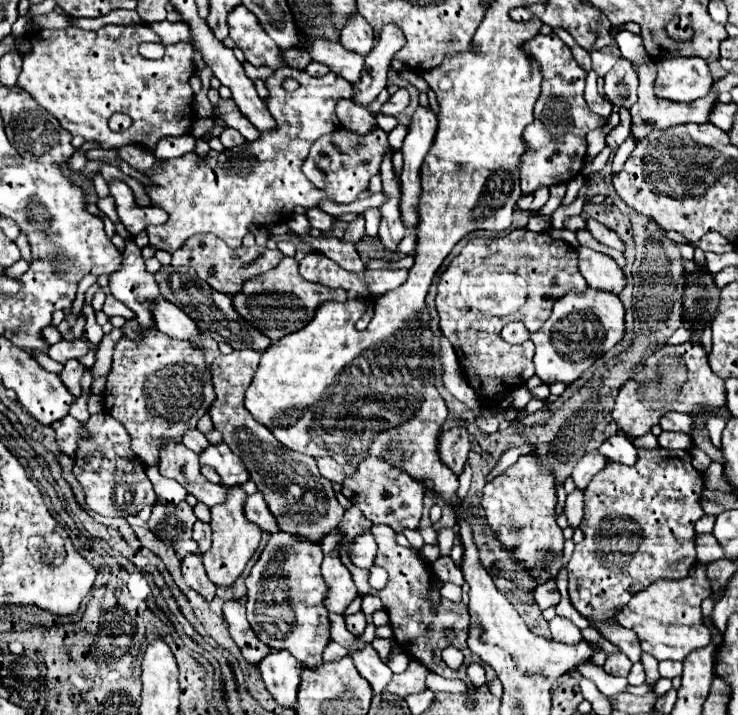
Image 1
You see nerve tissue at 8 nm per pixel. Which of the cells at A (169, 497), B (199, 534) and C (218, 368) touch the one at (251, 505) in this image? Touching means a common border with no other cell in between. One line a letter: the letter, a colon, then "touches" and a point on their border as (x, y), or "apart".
A: apart
B: apart
C: touches (268, 510)

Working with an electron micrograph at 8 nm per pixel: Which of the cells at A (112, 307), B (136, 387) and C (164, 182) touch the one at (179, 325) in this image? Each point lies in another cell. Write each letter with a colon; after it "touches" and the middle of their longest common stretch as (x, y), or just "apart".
A: apart
B: touches (174, 337)
C: apart

